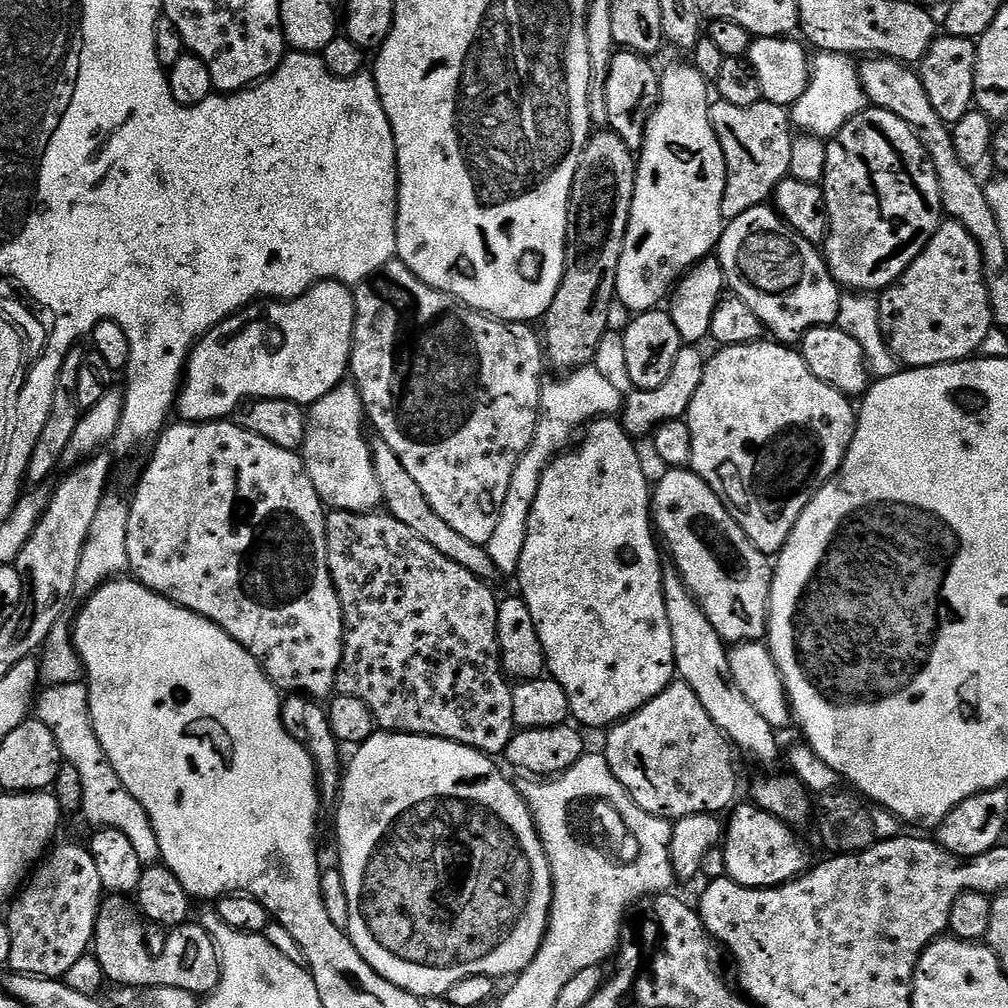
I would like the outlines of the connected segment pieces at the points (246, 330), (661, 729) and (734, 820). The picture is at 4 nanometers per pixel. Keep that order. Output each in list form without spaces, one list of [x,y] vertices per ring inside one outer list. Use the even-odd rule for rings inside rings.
[[[321,280],[309,292],[292,300],[257,302],[240,309],[214,326],[198,341],[188,357],[178,412],[188,422],[222,420],[245,402],[282,398],[301,406],[317,404],[330,390],[345,383],[352,363],[352,331],[356,325],[356,302],[349,285],[336,280]]]
[[[673,682],[653,700],[648,700],[633,716],[628,716],[607,729],[602,755],[610,766],[614,778],[630,794],[630,798],[646,814],[675,822],[687,816],[724,814],[737,803],[736,764],[732,761],[734,745],[706,714],[698,694],[683,682]]]
[[[737,803],[726,820],[722,849],[727,879],[747,888],[776,888],[807,872],[810,867],[808,852],[800,848],[792,833],[795,831],[774,814],[756,807],[755,803],[747,803]]]

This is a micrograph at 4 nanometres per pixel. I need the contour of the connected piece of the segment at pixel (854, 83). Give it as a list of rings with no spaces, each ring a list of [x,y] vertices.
[[[820,52],[811,61],[808,85],[798,98],[796,104],[791,105],[790,115],[792,123],[801,133],[821,138],[831,138],[839,134],[842,126],[863,112],[868,104],[868,95],[860,81],[860,74],[855,63],[851,64],[847,55],[838,52]]]

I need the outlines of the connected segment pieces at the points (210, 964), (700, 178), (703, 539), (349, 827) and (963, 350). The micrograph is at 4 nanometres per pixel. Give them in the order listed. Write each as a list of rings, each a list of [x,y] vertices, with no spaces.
[[[115,894],[101,901],[96,919],[92,954],[95,956],[105,979],[111,984],[133,990],[149,988],[174,988],[197,996],[211,995],[221,978],[220,956],[217,948],[201,923],[183,925],[184,954],[174,954],[170,962],[156,962],[148,948],[145,923],[139,911],[125,896]]]
[[[691,62],[684,64],[672,64],[668,69],[660,72],[660,100],[655,110],[650,114],[644,145],[638,153],[638,167],[636,169],[636,185],[634,186],[634,202],[630,210],[630,222],[626,230],[626,242],[622,246],[622,258],[618,262],[618,274],[616,275],[616,300],[624,303],[629,308],[629,313],[651,312],[659,309],[660,304],[669,299],[670,293],[675,289],[678,281],[685,274],[692,271],[701,260],[709,259],[717,251],[720,239],[726,227],[726,221],[722,214],[722,198],[726,190],[726,158],[722,154],[722,146],[718,142],[718,134],[712,125],[712,110],[710,107],[710,84],[704,75],[697,70]]]
[[[668,468],[665,473],[654,484],[652,519],[659,539],[663,543],[665,540],[672,551],[671,563],[684,579],[684,585],[692,591],[694,599],[702,606],[706,618],[710,618],[710,626],[718,630],[725,644],[735,646],[763,641],[768,631],[768,603],[772,589],[773,565],[769,557],[763,556],[752,545],[750,538],[746,538],[742,526],[738,526],[718,494],[714,494],[714,490],[697,472],[688,468]]]
[[[377,730],[372,733],[370,739],[362,742],[355,749],[356,752],[352,756],[352,761],[347,761],[346,767],[342,772],[340,781],[340,794],[338,803],[335,805],[336,811],[336,841],[334,847],[339,852],[339,870],[342,874],[342,882],[346,886],[346,902],[350,902],[350,922],[346,929],[348,937],[354,942],[354,946],[358,950],[360,959],[368,963],[378,974],[382,974],[382,978],[386,978],[390,982],[394,982],[394,986],[398,986],[402,990],[406,990],[410,994],[419,996],[443,996],[450,990],[450,986],[454,986],[454,982],[462,982],[471,976],[490,976],[499,978],[499,976],[515,977],[517,974],[524,972],[526,966],[530,966],[530,962],[534,962],[534,958],[538,954],[538,950],[542,946],[544,936],[548,933],[548,915],[552,913],[552,871],[548,865],[548,859],[544,853],[544,847],[540,841],[540,836],[536,832],[536,823],[528,809],[528,803],[520,797],[515,783],[511,779],[507,780],[502,773],[496,769],[497,761],[491,756],[485,756],[483,752],[462,746],[458,742],[450,742],[449,740],[439,740],[433,736],[411,736],[410,734],[402,734],[401,732],[385,732]]]
[[[945,219],[941,223],[926,250],[922,250],[922,254],[910,262],[907,270],[889,288],[879,293],[878,303],[884,340],[897,361],[908,368],[933,368],[939,364],[954,364],[958,360],[975,357],[986,334],[994,331],[980,247],[970,230],[956,220]]]

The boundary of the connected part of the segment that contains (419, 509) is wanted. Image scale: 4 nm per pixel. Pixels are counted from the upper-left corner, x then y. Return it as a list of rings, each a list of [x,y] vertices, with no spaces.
[[[379,438],[373,439],[370,447],[374,474],[378,474],[378,486],[382,490],[382,504],[388,515],[398,518],[398,522],[402,522],[402,526],[410,526],[410,530],[414,530],[414,534],[418,534],[418,538],[422,538],[422,542],[430,542],[430,546],[434,546],[434,550],[438,550],[438,554],[446,554],[446,558],[466,566],[466,570],[470,570],[470,574],[479,576],[485,582],[497,579],[498,573],[487,547],[462,538],[462,534],[458,534],[458,530],[453,530],[444,519],[438,518],[438,514],[434,514],[434,506],[430,506],[430,502],[426,502],[426,494],[422,494],[418,482],[414,482],[414,478],[406,470],[406,466],[402,466],[402,458],[398,458],[398,454],[394,454],[394,450],[390,450],[390,446],[386,446],[386,442]]]

